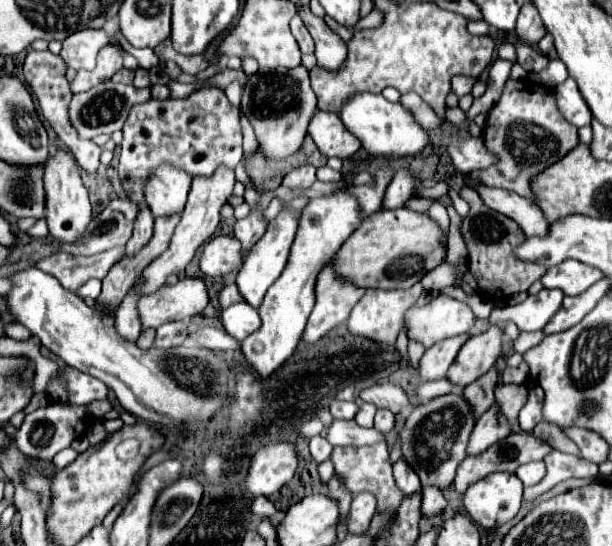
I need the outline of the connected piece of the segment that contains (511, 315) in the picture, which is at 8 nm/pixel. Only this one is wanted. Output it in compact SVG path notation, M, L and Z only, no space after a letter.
M542 288L536 296L528 296L522 304L506 306L506 308L494 308L490 314L492 324L502 324L506 320L514 320L520 330L542 330L548 320L560 310L562 306L562 290L554 288Z

